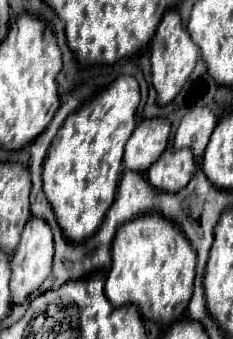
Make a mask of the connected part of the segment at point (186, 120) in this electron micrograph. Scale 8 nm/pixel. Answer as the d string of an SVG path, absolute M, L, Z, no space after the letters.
M202 107L200 113L188 113L182 117L172 145L174 149L192 147L196 159L200 161L214 127L216 127L214 113L208 107Z

